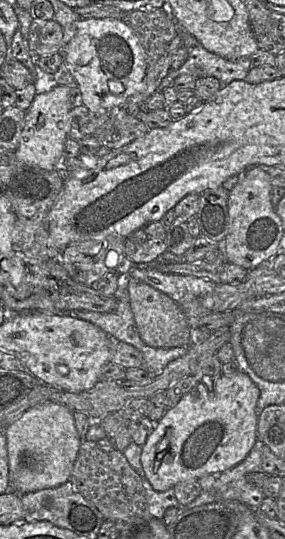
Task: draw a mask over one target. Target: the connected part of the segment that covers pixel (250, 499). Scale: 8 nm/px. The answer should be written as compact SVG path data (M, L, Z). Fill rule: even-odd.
M257 438L250 453L234 467L217 475L213 491L203 491L192 502L180 506L180 510L192 509L219 500L238 500L251 509L259 509L265 495L262 490L247 480L251 472L262 472L262 450L264 443Z

